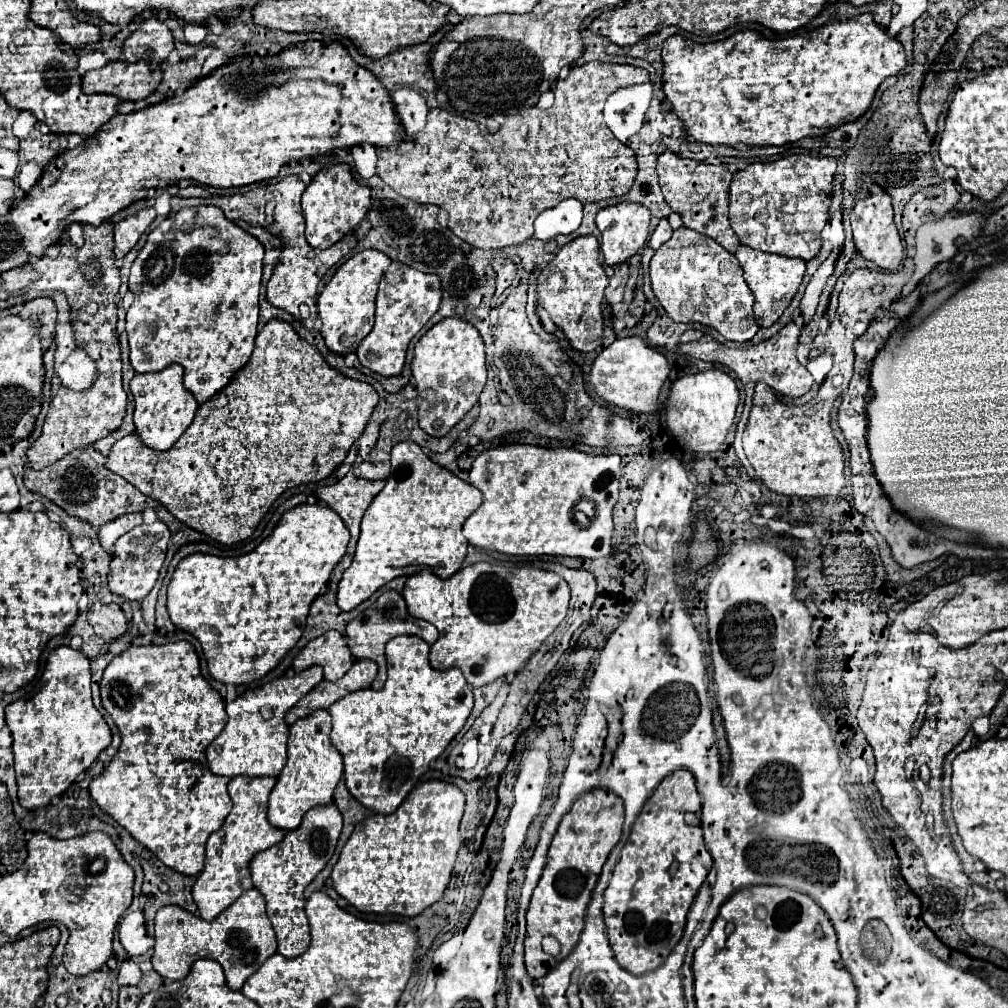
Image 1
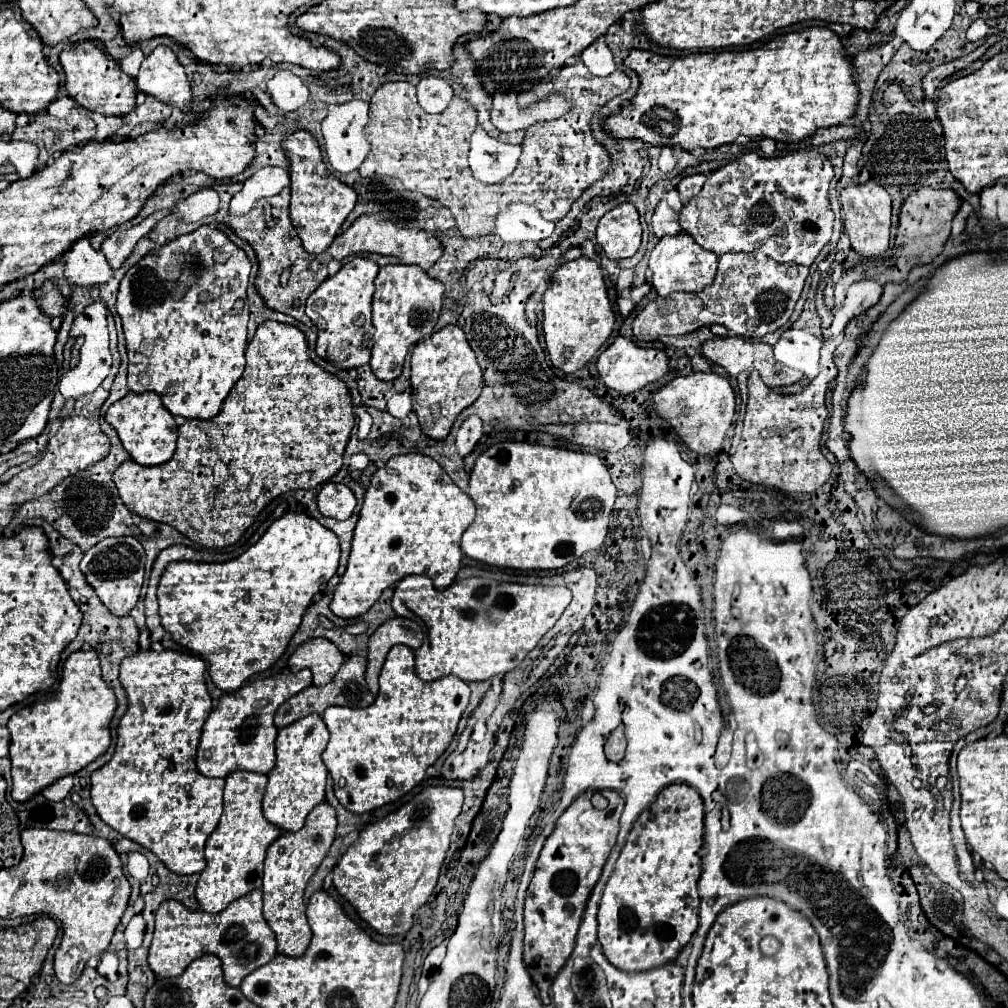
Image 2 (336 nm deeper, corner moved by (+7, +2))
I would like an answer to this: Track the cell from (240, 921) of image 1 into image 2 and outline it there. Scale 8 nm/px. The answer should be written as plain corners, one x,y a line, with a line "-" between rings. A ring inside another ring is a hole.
253,890
233,900
219,914
207,914
201,910
193,912
175,900
163,902
155,914
155,934
149,948
151,970
159,978
179,976
199,956
215,954
223,962
225,982
239,986
247,974
267,964
277,954
275,934
261,914
261,904
261,890

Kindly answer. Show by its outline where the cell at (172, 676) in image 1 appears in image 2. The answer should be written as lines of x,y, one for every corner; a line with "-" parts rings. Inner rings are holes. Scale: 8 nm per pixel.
145,650
121,662
119,680
127,692
129,706
117,726
117,746
113,758
91,774
91,802
105,824
151,850
163,864
167,864
167,868
171,868
171,872
203,872
203,846
221,818
225,788
225,778
205,778
195,768
201,728
213,710
211,696
205,686
205,662
195,654
177,650

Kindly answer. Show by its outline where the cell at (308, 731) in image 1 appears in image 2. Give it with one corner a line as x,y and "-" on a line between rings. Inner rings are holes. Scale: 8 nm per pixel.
311,714
295,720
279,730
277,734
277,764
267,774
269,784
263,796
263,814
265,818
285,832
297,832
305,816
321,802
325,802
327,786
327,766
321,760
321,754
329,742
329,730
319,714

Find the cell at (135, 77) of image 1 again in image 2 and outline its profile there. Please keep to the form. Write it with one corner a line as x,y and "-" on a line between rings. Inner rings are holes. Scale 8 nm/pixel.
83,40
75,44
73,48
67,48
59,54
59,60
65,70
65,88
71,98
75,98
83,108
101,112
105,116
125,116
129,114
137,104
137,84
135,78
127,76
119,64
93,40

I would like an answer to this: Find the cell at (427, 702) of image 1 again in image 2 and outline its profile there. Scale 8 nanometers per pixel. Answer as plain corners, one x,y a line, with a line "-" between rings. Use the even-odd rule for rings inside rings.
401,644
391,648
379,674
379,694
371,706
331,706
323,712
323,722
331,732
323,762
333,776
337,800
347,810
363,814
407,794
423,780
427,766
447,750
469,696
467,682
457,676
423,682
415,672
413,650

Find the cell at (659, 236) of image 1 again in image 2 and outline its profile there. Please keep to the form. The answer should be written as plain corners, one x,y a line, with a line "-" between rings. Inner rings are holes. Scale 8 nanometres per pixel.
659,202
657,204
657,208
653,212
653,218
651,218
651,226
653,226
653,234
657,238
673,236
673,234
679,234
681,232
677,212
673,212
665,202

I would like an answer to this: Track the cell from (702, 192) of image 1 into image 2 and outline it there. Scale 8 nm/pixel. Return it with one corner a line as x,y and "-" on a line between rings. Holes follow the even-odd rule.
691,174
691,176
685,176
679,184
677,184
677,190
679,190
679,196
681,196
681,202
687,204
687,200
691,200
705,184
705,174

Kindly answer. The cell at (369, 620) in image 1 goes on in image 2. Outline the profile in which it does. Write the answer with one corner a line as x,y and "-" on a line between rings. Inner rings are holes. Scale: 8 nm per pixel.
399,616
385,620
371,634
369,648
367,648
367,672
365,672
365,680
367,680
371,694
379,692
377,676
381,672
381,666
383,666
383,660
385,660
389,648
395,644
405,644
405,646
417,650
423,642
423,636
425,636
423,628
419,628
417,622
399,618

